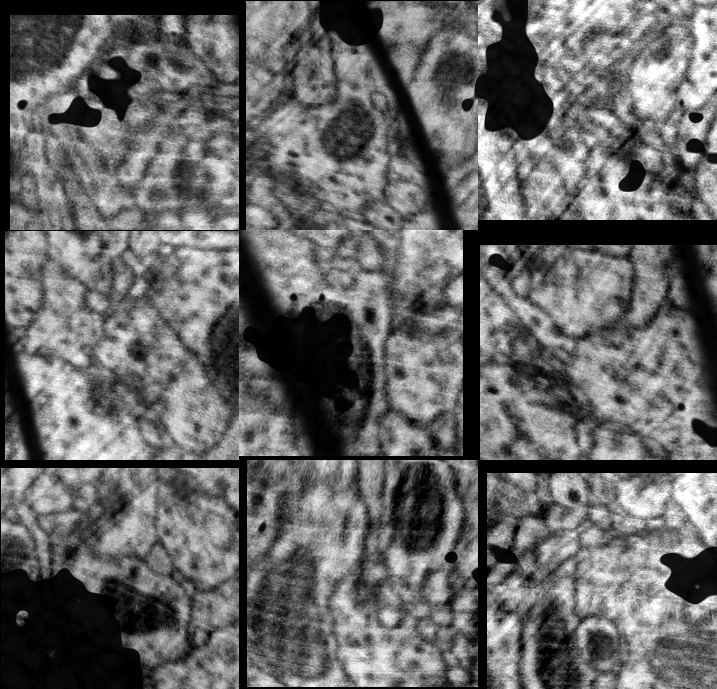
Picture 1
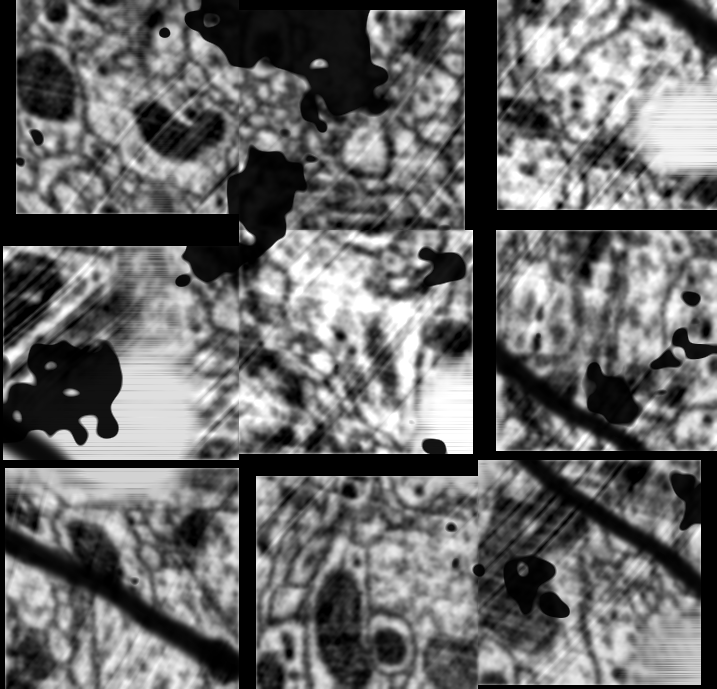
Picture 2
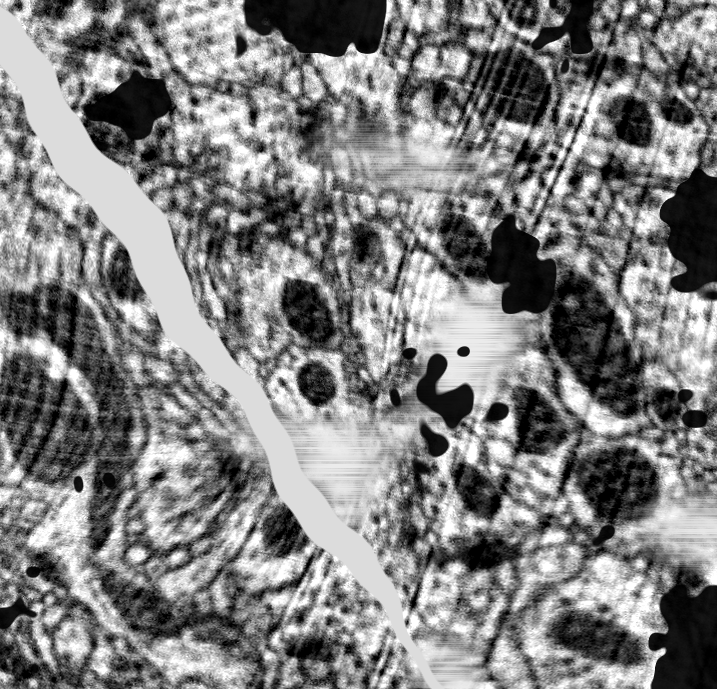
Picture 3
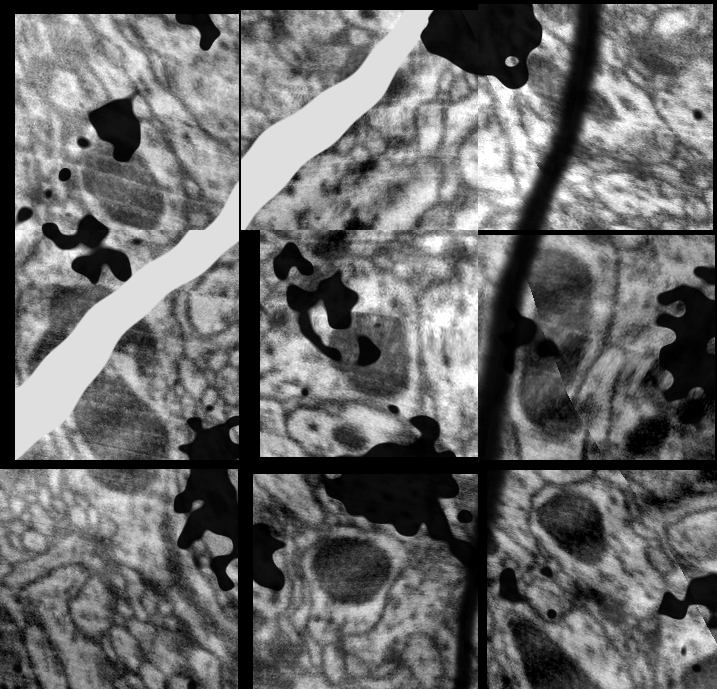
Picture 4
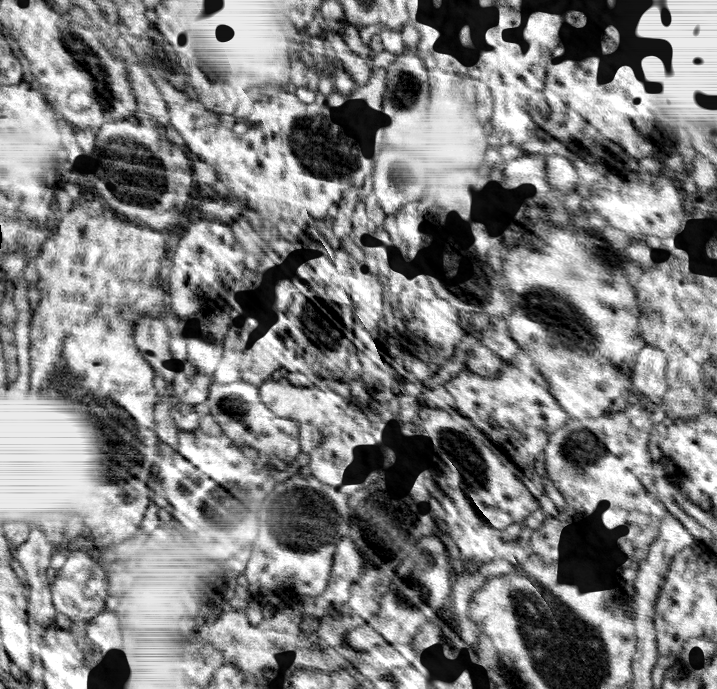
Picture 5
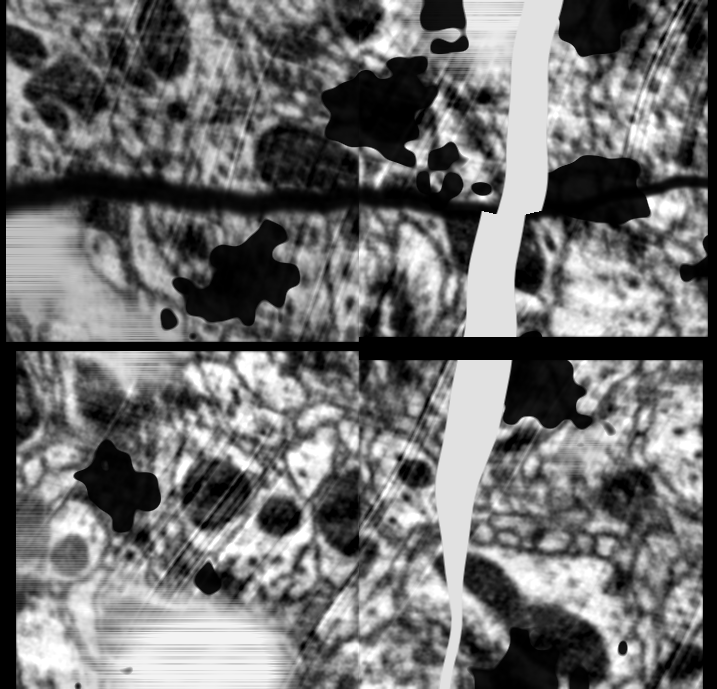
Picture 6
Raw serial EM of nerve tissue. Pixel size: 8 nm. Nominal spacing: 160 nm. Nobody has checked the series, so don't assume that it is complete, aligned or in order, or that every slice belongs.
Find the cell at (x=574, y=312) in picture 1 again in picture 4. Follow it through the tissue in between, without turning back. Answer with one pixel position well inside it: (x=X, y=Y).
(x=352, y=571)

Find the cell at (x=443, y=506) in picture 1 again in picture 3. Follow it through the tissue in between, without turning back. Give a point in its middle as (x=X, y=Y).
(x=125, y=262)

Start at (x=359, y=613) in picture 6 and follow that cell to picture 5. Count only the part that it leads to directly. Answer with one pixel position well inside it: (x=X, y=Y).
(x=184, y=668)

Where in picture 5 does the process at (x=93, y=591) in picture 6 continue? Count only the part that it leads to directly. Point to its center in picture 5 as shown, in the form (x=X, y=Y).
(x=104, y=631)

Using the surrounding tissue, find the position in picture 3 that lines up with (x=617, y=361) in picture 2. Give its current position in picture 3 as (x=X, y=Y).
(x=370, y=343)

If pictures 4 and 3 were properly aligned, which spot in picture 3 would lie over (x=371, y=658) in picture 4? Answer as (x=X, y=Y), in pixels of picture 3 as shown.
(x=286, y=630)

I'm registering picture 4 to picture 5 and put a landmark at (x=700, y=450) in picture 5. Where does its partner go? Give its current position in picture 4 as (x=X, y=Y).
(x=661, y=479)

